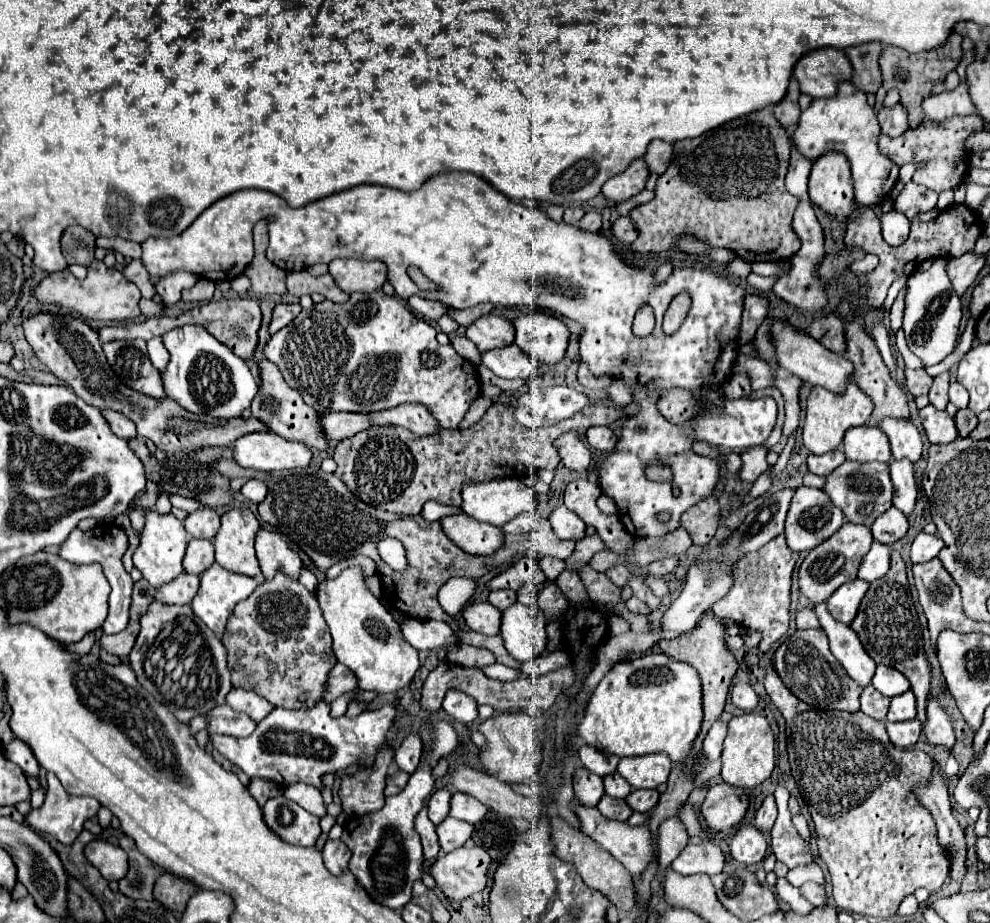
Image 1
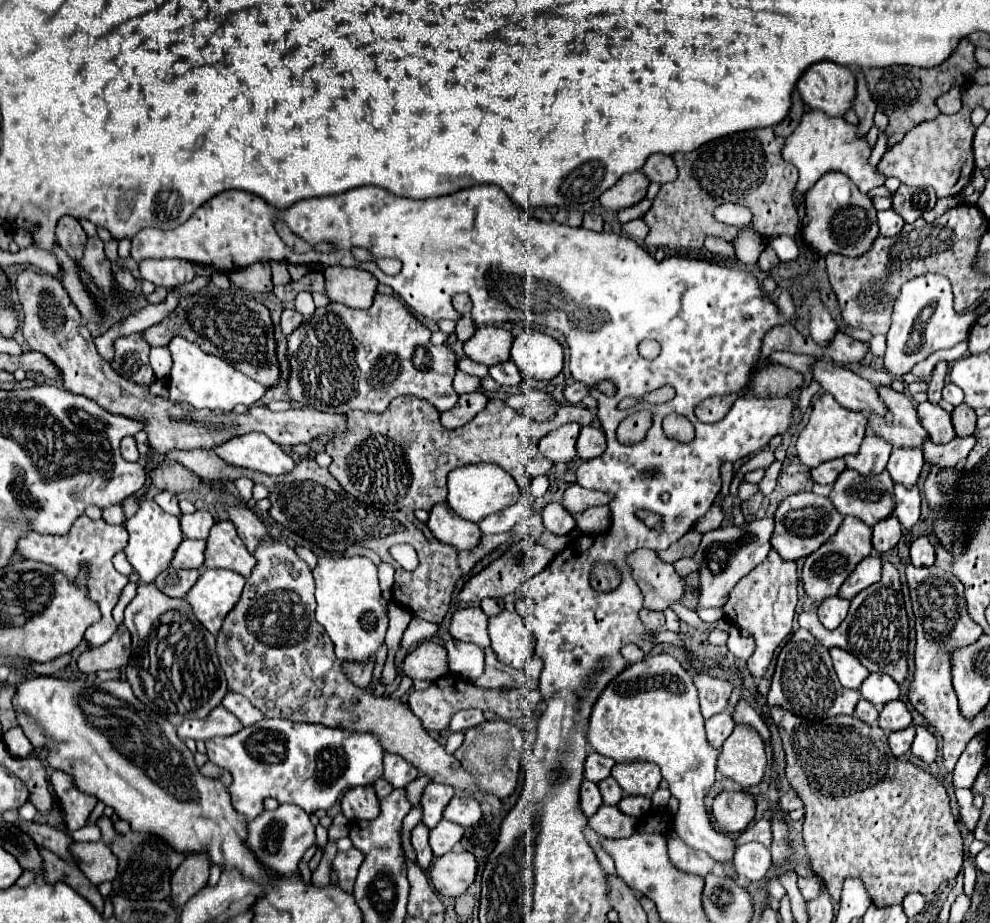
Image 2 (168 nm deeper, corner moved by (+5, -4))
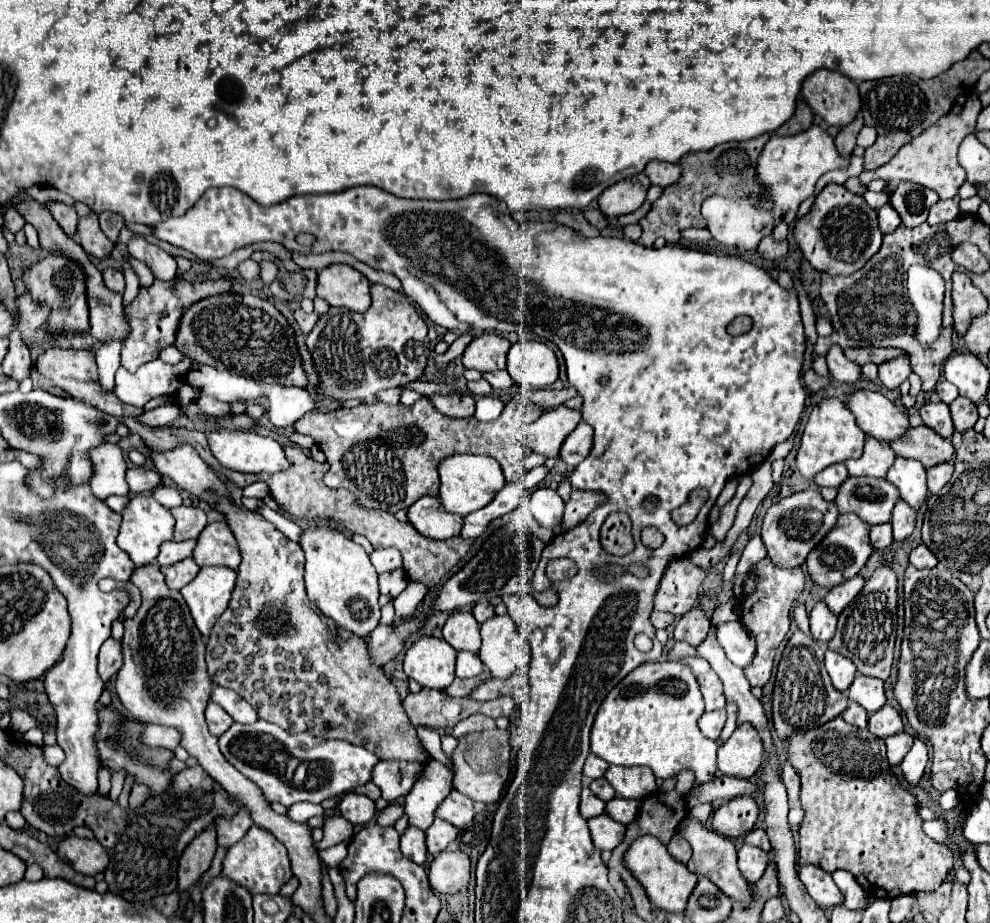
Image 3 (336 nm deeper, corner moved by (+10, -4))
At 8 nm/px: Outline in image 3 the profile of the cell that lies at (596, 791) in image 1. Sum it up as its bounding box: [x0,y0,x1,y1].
[580,787,606,819]

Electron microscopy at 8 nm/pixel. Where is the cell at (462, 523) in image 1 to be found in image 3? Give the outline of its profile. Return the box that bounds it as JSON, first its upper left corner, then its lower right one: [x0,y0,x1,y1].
[408,497,462,539]

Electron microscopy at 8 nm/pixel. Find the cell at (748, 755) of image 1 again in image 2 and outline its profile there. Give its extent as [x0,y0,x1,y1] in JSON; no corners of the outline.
[717,725,767,789]

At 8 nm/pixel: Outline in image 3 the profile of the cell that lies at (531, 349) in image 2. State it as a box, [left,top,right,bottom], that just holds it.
[506,339,558,389]

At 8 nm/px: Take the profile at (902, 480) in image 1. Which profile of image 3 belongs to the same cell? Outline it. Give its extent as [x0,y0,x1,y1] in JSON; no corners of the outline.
[890,499,916,541]

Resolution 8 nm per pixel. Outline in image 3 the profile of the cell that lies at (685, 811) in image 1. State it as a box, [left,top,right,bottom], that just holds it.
[744,827,770,851]

